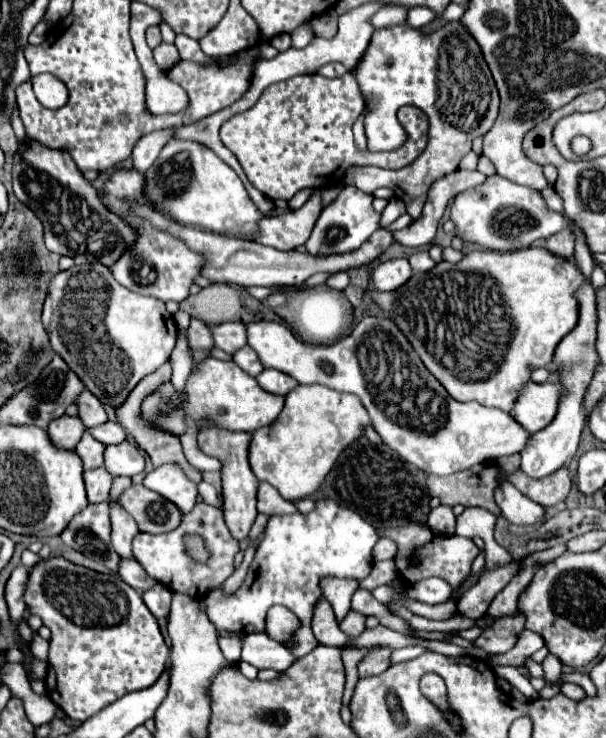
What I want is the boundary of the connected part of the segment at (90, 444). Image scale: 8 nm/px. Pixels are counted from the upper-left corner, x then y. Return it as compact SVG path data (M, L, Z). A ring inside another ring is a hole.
M84 432L80 444L76 446L76 454L84 462L84 470L100 468L104 464L104 444L100 444L90 432Z

